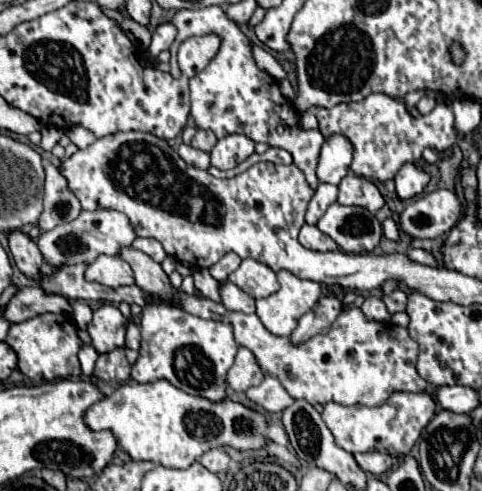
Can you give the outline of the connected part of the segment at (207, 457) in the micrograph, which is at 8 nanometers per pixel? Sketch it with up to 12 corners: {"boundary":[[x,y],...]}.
{"boundary":[[214,447],[200,457],[200,463],[212,473],[224,473],[230,455]]}

